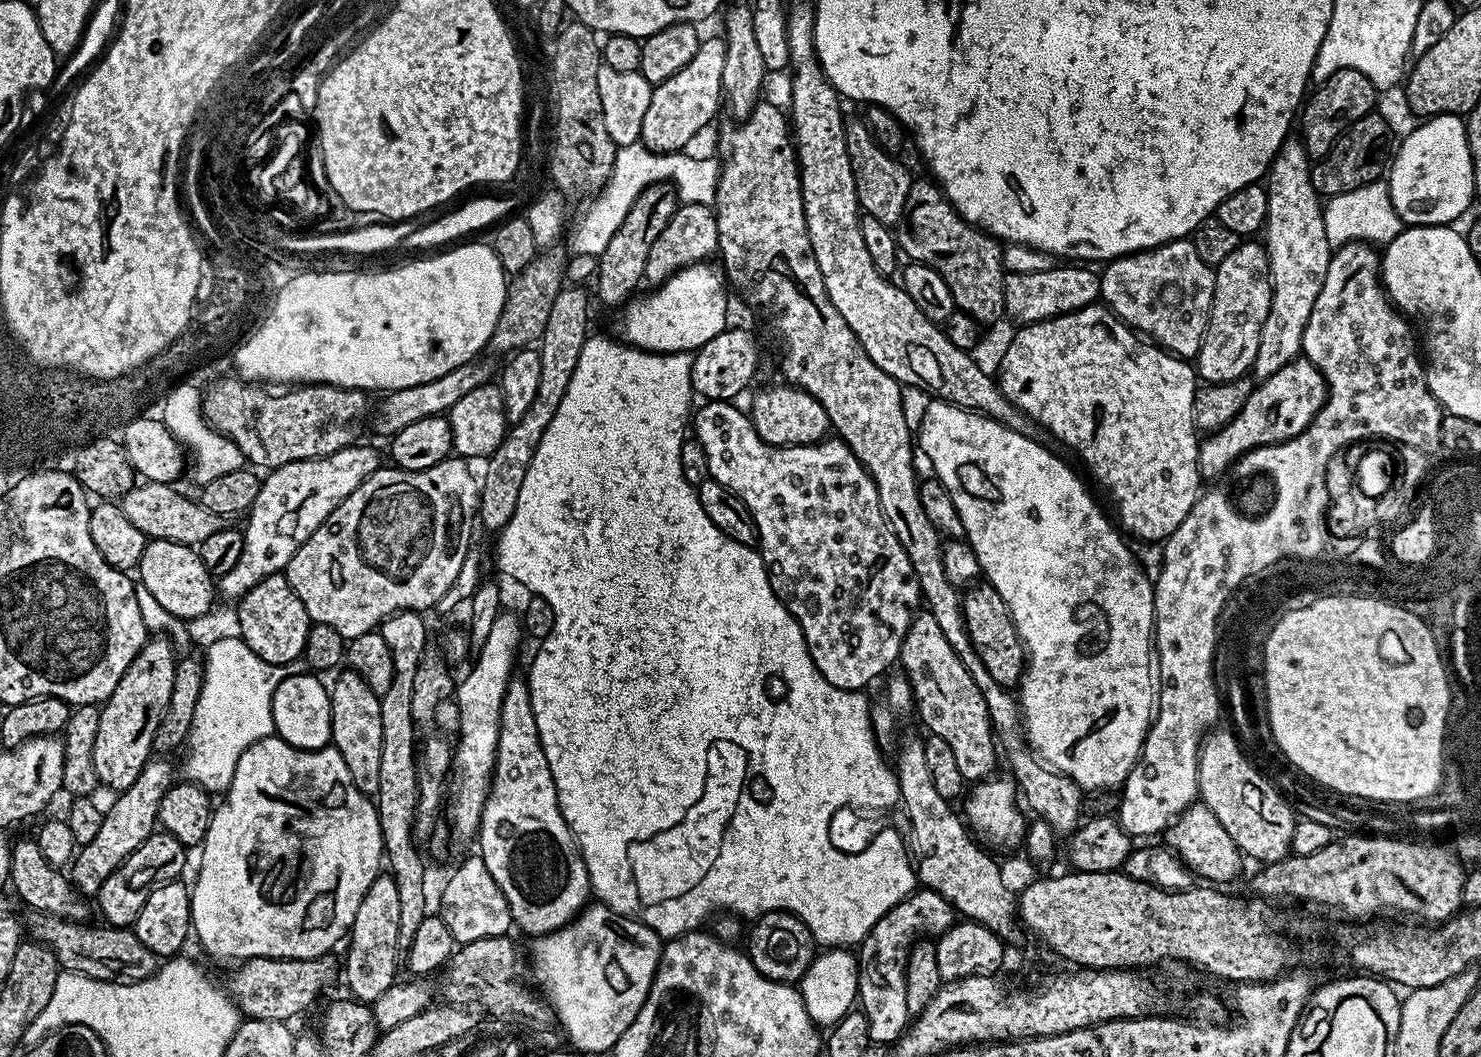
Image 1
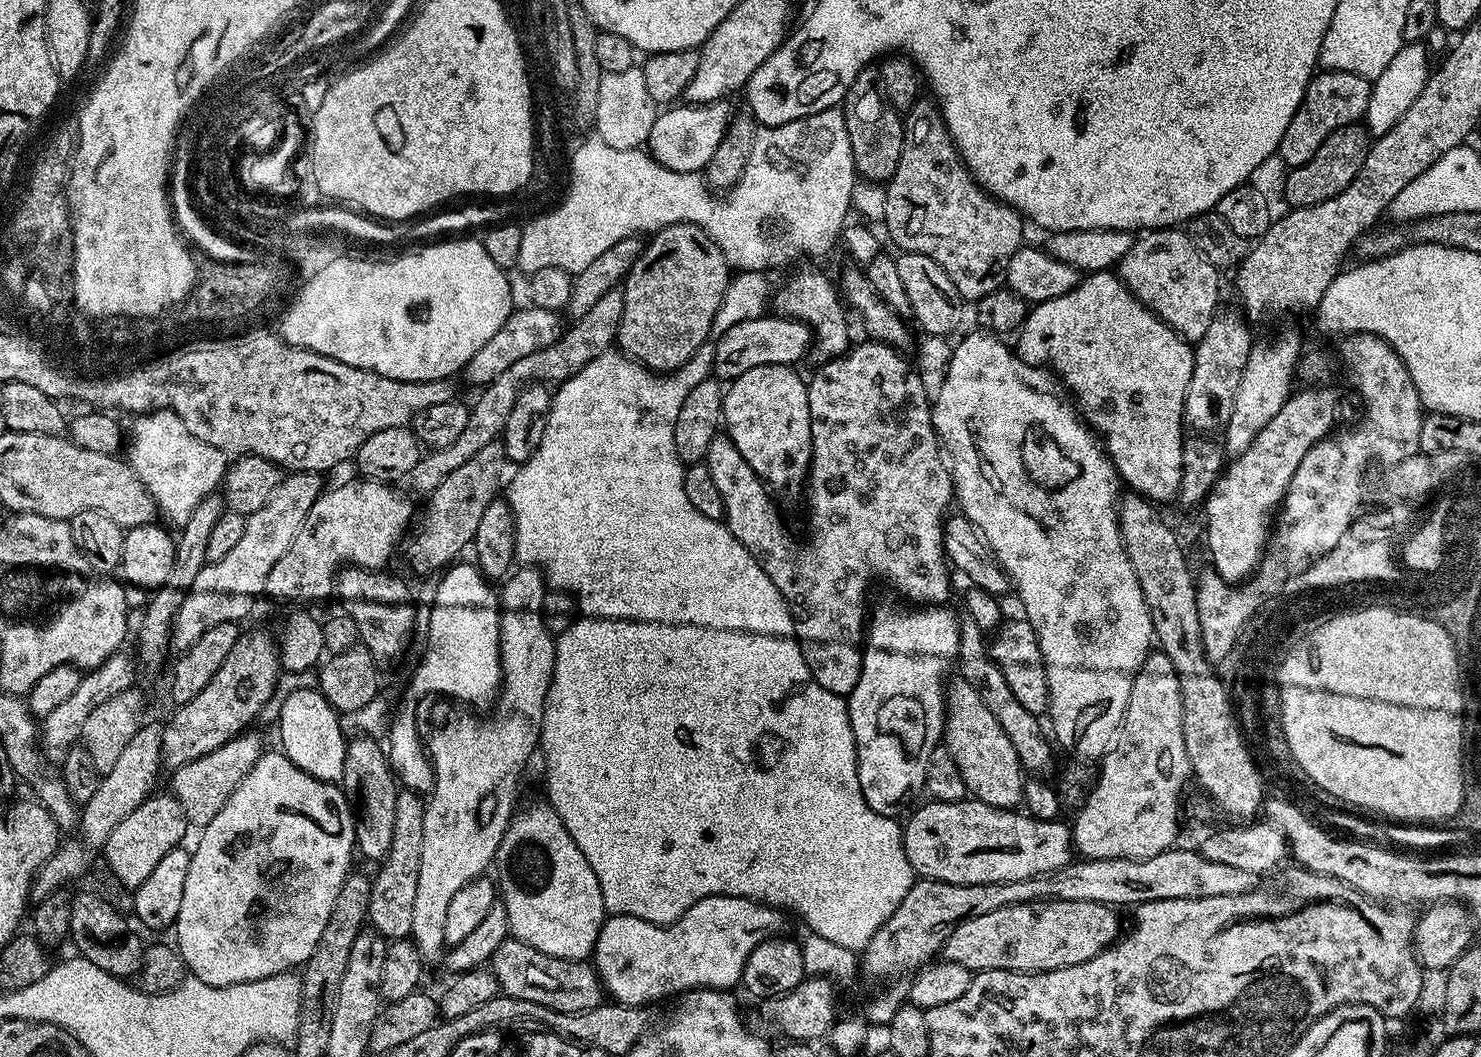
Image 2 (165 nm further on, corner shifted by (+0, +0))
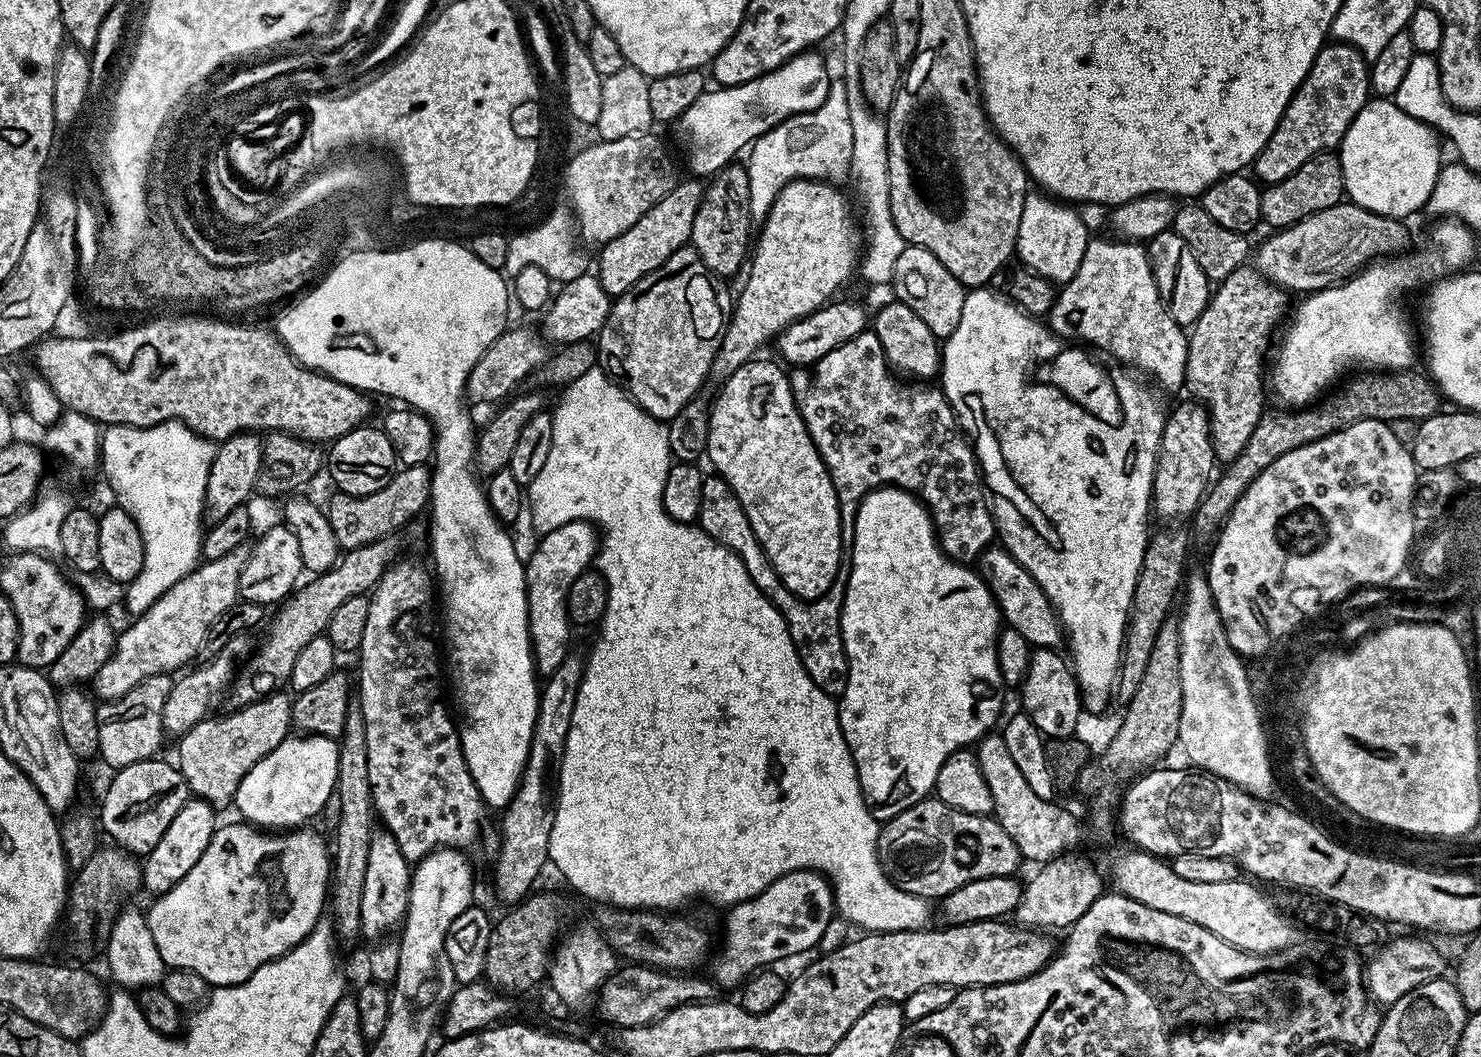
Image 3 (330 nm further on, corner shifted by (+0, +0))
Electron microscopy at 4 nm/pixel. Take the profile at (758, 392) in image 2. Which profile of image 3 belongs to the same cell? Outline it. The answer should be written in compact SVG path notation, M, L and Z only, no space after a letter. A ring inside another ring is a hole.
M753 358L719 385L720 393L710 404L706 460L716 467L715 475L728 484L741 503L746 518L774 566L778 578L799 600L816 600L837 583L840 572L840 503L832 476L806 430L796 405L793 381L776 364Z

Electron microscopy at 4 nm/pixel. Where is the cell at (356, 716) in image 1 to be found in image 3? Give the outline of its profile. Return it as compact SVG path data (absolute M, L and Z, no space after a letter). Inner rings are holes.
M376 830L370 842L370 862L366 862L366 882L362 886L362 926L360 935L368 942L387 937L392 927L403 921L408 912L408 891L412 881L410 862L398 850L398 844L387 830Z

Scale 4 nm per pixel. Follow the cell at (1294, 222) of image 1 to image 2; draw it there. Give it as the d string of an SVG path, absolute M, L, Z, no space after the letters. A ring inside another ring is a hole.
M1284 332L1273 344L1257 343L1248 356L1246 370L1242 370L1242 382L1238 386L1238 394L1234 398L1234 410L1230 410L1230 418L1222 429L1223 451L1235 458L1245 452L1258 438L1258 434L1282 410L1288 401L1292 380L1296 376L1296 365L1300 363L1302 347L1300 340L1292 332Z

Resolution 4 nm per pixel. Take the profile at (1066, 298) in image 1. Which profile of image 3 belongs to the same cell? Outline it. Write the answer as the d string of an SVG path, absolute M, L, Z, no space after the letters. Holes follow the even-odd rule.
M1032 190L1024 197L1022 222L1018 222L1015 259L1057 286L1070 283L1074 274L1078 274L1078 266L1082 266L1090 239L1083 218L1075 210L1063 200L1057 200L1040 190Z

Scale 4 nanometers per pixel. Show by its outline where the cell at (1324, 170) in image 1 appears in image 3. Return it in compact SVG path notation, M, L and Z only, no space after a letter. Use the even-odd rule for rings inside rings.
M1332 150L1319 152L1313 160L1298 166L1298 170L1290 174L1290 178L1282 178L1282 182L1267 185L1261 191L1260 197L1262 198L1261 221L1265 225L1268 223L1269 229L1272 230L1289 228L1318 210L1326 210L1341 203L1345 195L1339 155Z

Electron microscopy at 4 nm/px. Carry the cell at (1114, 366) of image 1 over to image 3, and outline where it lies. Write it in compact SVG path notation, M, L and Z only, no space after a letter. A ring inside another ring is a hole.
M1107 238L1089 239L1082 266L1070 283L1063 285L1056 293L1054 306L1048 311L1046 324L1057 337L1080 335L1083 343L1097 344L1112 356L1149 372L1164 388L1185 387L1188 338L1185 329L1168 312L1168 306L1160 296L1156 279L1152 273L1152 263L1148 261L1145 245L1140 242Z

